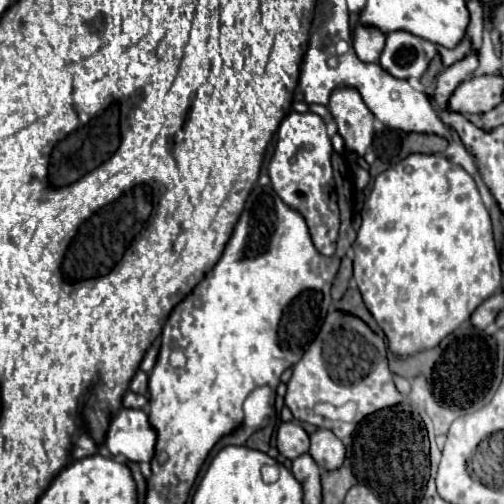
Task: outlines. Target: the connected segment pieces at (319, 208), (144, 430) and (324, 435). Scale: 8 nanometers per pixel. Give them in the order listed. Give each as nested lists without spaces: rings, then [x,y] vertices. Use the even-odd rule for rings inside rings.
[[[291,111],[289,115],[285,115],[277,129],[277,147],[269,163],[269,177],[273,189],[287,205],[303,213],[317,251],[327,257],[335,253],[335,243],[339,235],[339,207],[331,167],[331,153],[333,147],[325,129],[325,121],[311,111]]]
[[[121,409],[107,431],[107,449],[127,461],[151,461],[155,453],[155,429],[141,409]]]
[[[317,429],[309,435],[311,447],[309,455],[321,465],[323,469],[339,469],[345,459],[345,445],[329,431],[329,429]]]

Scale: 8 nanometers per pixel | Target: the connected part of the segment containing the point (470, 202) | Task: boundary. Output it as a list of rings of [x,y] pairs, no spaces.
[[[413,153],[409,157],[405,157],[401,163],[397,163],[395,167],[383,171],[377,175],[373,189],[367,197],[367,201],[363,204],[361,212],[361,225],[357,231],[357,239],[353,243],[355,249],[355,259],[353,259],[353,277],[355,283],[363,295],[363,301],[367,305],[367,309],[371,311],[371,315],[375,317],[377,325],[383,329],[389,349],[397,355],[397,357],[409,357],[415,355],[419,351],[425,349],[433,349],[437,347],[451,331],[455,331],[459,325],[463,325],[465,321],[469,321],[471,313],[487,299],[491,297],[499,287],[501,287],[501,269],[499,269],[499,255],[495,249],[495,241],[493,241],[493,231],[491,231],[491,219],[489,219],[489,211],[485,209],[481,195],[477,191],[477,185],[473,181],[473,177],[459,165],[451,163],[449,159],[445,159],[443,155],[423,155],[423,153]]]

